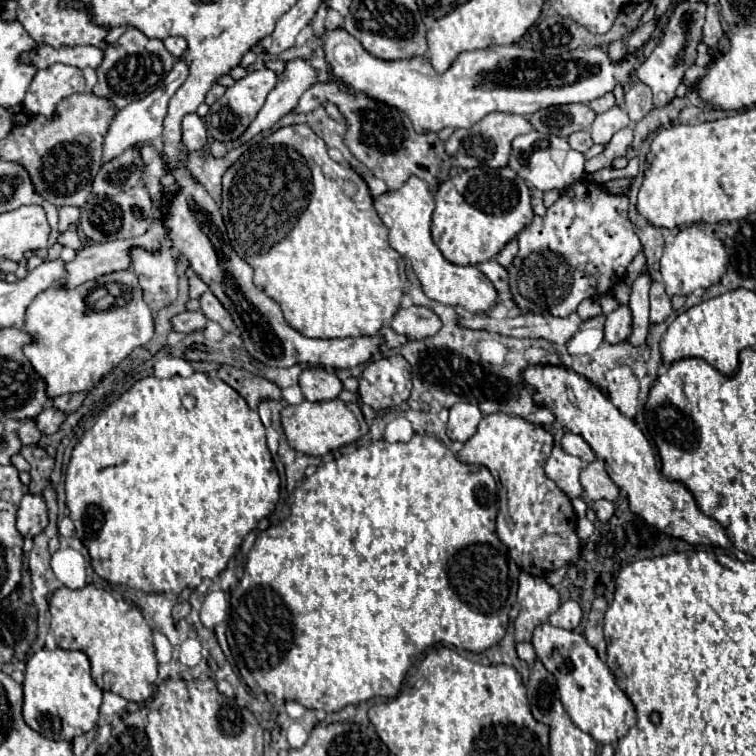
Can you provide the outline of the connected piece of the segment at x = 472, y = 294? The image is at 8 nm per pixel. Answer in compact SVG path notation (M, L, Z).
M409 177L403 187L395 191L385 191L373 199L373 207L381 221L389 227L389 245L405 259L411 261L411 267L421 281L423 293L443 305L465 307L471 313L485 315L493 305L497 291L489 285L489 279L473 265L455 265L447 261L437 245L431 239L431 215L435 211L435 193L427 181L419 177Z

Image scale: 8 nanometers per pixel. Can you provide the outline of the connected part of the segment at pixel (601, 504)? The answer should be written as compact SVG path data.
M595 501L593 509L595 509L599 521L609 521L611 515L613 515L613 511L615 511L615 507L613 507L611 501Z

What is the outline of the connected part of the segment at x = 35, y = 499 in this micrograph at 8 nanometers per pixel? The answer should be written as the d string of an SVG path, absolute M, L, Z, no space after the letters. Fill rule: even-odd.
M27 493L21 499L21 503L19 503L19 511L17 511L17 531L23 537L33 539L35 535L39 535L47 527L47 523L49 523L49 519L47 519L45 499L41 495Z

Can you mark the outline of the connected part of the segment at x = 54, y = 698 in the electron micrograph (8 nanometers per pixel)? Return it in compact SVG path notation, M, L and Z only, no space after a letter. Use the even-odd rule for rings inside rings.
M39 649L27 661L25 669L25 703L23 717L25 723L47 739L71 741L77 735L91 731L97 723L101 689L91 677L89 659L81 651L63 651L63 649Z

